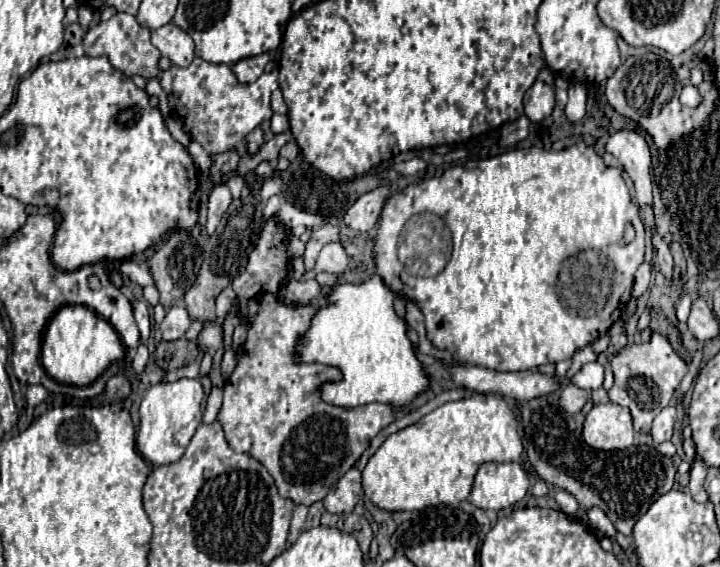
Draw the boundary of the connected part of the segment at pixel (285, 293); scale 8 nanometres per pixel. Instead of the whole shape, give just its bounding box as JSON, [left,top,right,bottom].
[281,278,321,304]

